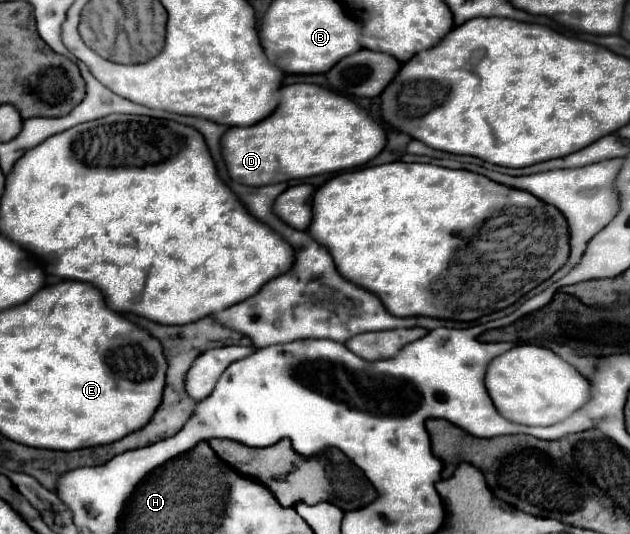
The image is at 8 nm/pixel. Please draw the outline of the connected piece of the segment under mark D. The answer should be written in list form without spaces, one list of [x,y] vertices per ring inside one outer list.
[[[289,84],[281,86],[277,110],[247,128],[229,128],[221,136],[221,156],[225,160],[229,178],[247,186],[267,186],[287,180],[301,180],[317,174],[333,174],[357,168],[375,158],[385,146],[383,128],[353,100],[317,84]]]

